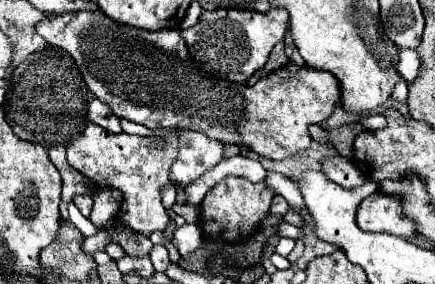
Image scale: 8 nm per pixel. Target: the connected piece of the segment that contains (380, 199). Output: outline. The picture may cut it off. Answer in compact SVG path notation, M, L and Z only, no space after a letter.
M381 190L361 202L357 224L365 232L387 232L403 240L413 240L417 236L415 220L403 212L403 196L383 194Z

